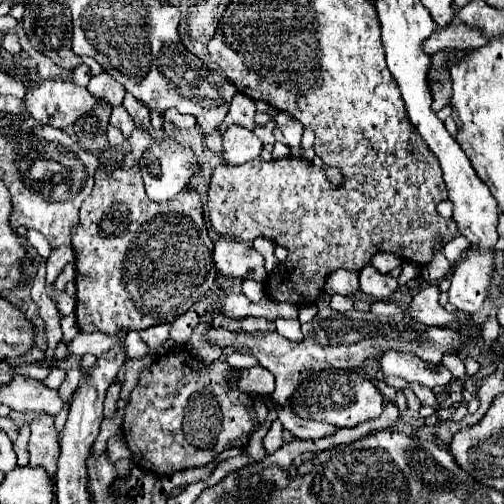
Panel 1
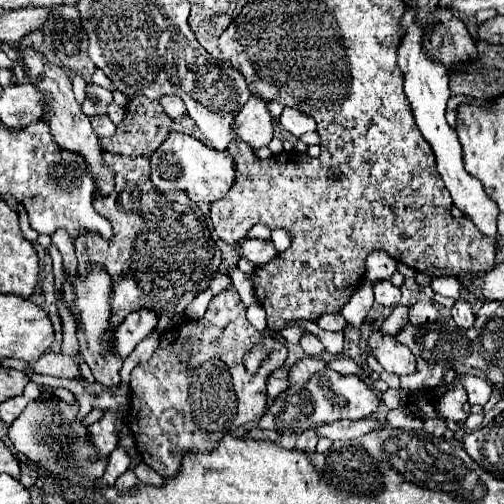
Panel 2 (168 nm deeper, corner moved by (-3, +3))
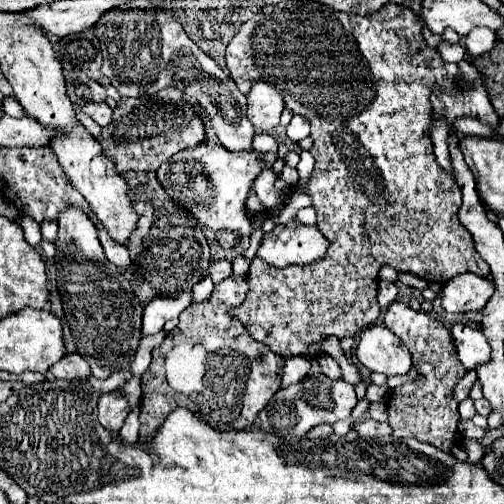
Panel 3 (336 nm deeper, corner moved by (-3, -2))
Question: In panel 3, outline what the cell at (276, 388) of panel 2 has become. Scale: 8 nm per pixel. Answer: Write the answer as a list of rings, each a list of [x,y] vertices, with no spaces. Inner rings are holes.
[[[289,357],[285,359],[285,369],[283,369],[283,381],[281,385],[291,385],[291,383],[297,383],[301,381],[311,369],[311,363],[305,361],[305,359],[297,359],[297,357]]]

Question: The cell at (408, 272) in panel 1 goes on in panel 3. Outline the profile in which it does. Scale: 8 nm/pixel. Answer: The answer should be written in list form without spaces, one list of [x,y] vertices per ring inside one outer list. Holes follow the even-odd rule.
[[[379,281],[377,299],[379,299],[381,309],[385,311],[385,309],[397,299],[397,285],[395,285],[395,283],[389,283],[389,281]]]

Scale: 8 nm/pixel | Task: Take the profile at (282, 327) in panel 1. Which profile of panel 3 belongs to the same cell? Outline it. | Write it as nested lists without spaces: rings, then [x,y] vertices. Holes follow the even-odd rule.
[[[325,355],[325,359],[317,359],[319,365],[321,365],[321,371],[329,377],[329,379],[341,379],[341,367],[339,363],[331,357],[331,355]]]

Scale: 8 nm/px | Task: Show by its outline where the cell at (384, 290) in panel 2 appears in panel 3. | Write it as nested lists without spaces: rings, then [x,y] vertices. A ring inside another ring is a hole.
[[[393,301],[393,305],[389,305],[389,309],[385,311],[385,327],[389,327],[409,347],[413,367],[421,377],[417,383],[399,385],[389,393],[387,413],[389,425],[393,427],[393,437],[415,437],[419,441],[431,443],[441,451],[451,453],[451,449],[459,445],[459,401],[453,397],[453,389],[457,381],[467,373],[465,367],[461,367],[461,361],[457,359],[457,349],[453,345],[451,331],[441,321],[433,319],[433,315],[413,311],[401,301]]]

